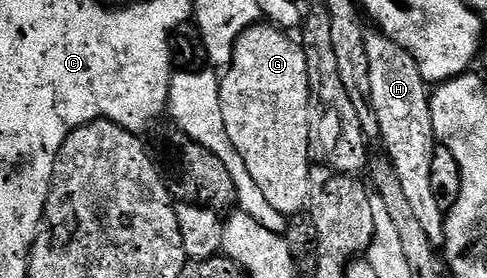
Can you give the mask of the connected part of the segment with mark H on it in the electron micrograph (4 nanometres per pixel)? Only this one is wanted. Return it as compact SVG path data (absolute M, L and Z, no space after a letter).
M371 33L367 36L369 53L369 73L373 88L373 109L379 122L377 134L383 138L386 158L391 160L397 177L401 177L401 186L413 214L436 245L442 244L445 212L433 198L433 188L429 172L433 165L433 153L437 146L433 117L431 116L431 97L429 84L421 77L417 61L397 41L382 33Z

